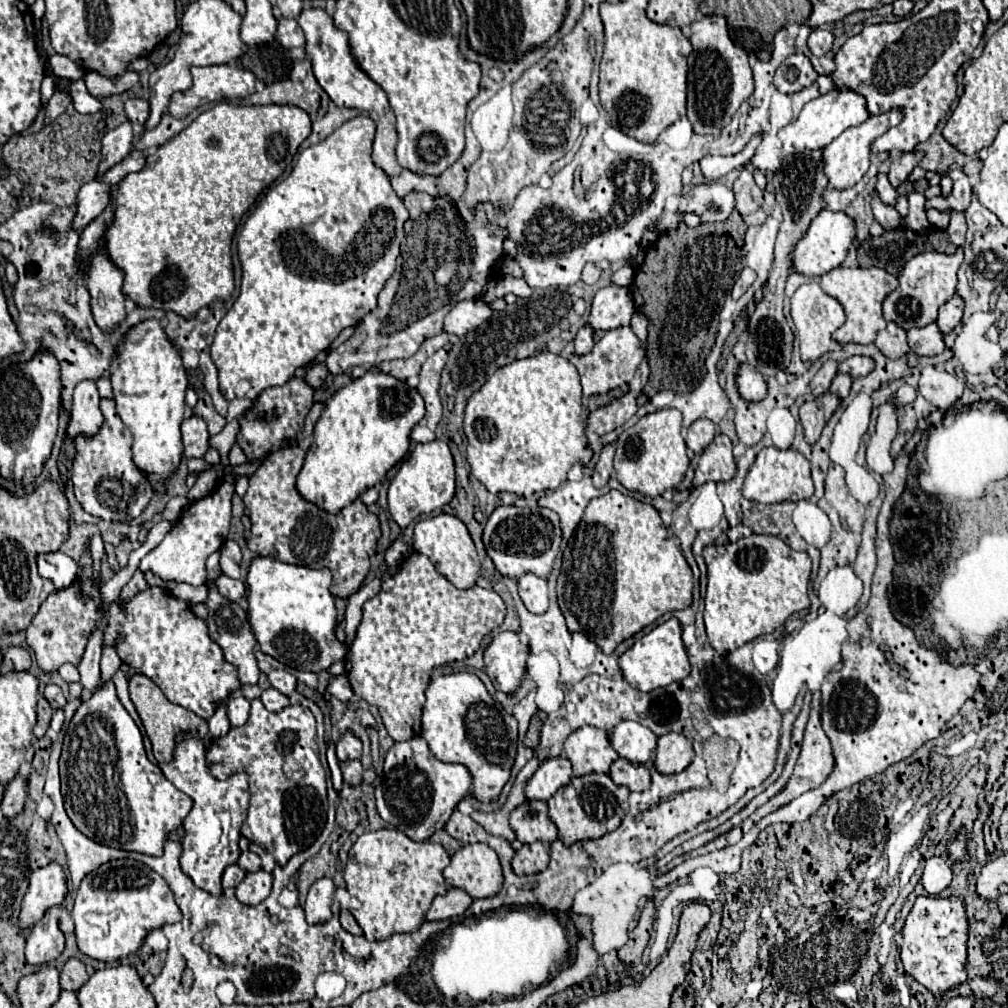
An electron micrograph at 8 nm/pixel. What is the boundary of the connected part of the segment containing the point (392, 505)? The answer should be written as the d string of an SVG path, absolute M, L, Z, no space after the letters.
M432 441L432 443L418 443L416 449L406 457L390 481L388 489L388 509L392 519L406 529L418 515L428 515L446 503L452 501L454 497L454 461L452 453L448 449L448 443L444 441Z

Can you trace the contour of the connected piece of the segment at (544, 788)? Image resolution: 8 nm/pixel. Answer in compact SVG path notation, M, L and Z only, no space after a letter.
M566 757L546 759L538 767L538 771L530 777L526 785L526 797L548 801L554 795L554 791L570 783L570 779L572 779L572 765Z

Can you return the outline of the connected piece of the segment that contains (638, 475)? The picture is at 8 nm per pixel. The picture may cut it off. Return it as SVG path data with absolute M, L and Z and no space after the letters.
M662 409L644 415L634 427L620 433L616 441L614 469L618 481L628 491L638 491L648 497L662 495L666 489L676 489L688 469L686 443L680 435L682 413L678 409Z

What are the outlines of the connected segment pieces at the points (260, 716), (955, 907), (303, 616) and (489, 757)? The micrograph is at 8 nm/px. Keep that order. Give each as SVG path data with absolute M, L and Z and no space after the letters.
M260 699L250 703L250 717L242 727L232 727L226 737L218 739L218 749L206 753L210 771L216 779L226 779L234 771L246 771L250 777L250 807L242 825L242 835L272 853L278 865L284 865L294 853L306 849L320 835L326 823L326 773L320 761L320 749L316 743L316 719L308 707L288 705L278 713L266 711Z
M922 895L916 899L910 915L906 917L902 929L900 959L904 963L904 969L918 983L922 983L934 995L942 995L944 991L960 985L966 979L966 939L968 921L962 899Z
M254 557L248 569L248 623L260 643L262 653L280 663L318 673L334 661L342 661L346 647L336 641L336 607L330 595L332 573L328 569L308 569L288 565L274 557Z
M452 673L430 681L422 711L420 733L436 759L444 763L462 763L474 779L472 795L480 801L498 799L502 787L510 779L516 757L516 743L510 741L500 709L484 683L474 673Z

